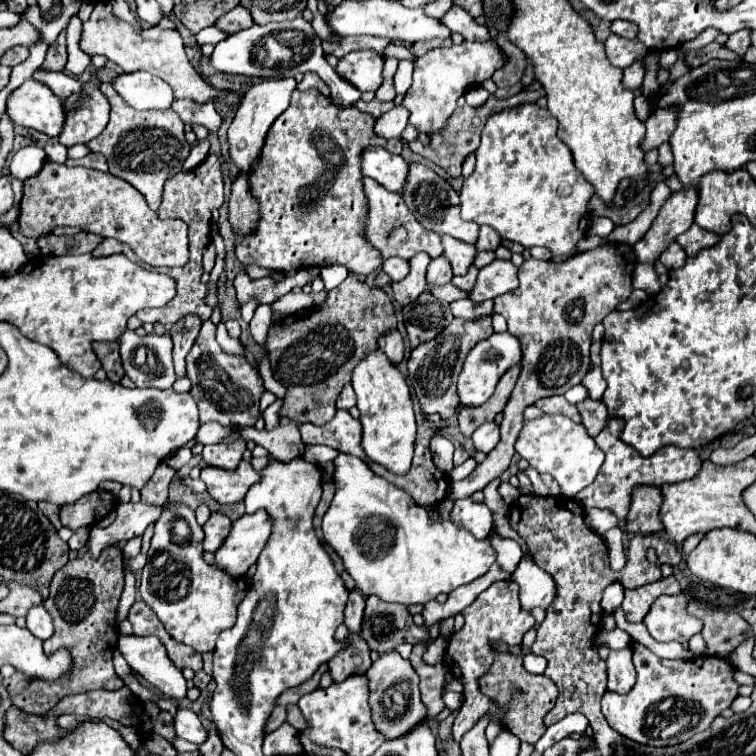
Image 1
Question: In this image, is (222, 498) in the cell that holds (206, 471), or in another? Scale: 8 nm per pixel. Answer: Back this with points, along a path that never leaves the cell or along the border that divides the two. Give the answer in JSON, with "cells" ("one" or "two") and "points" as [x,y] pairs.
{"cells":"one","points":[[224,489]]}

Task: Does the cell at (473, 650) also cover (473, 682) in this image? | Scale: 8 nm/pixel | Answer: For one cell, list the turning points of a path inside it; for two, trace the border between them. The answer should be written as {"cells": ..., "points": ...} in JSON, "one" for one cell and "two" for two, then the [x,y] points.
{"cells":"one","points":[[468,666]]}

